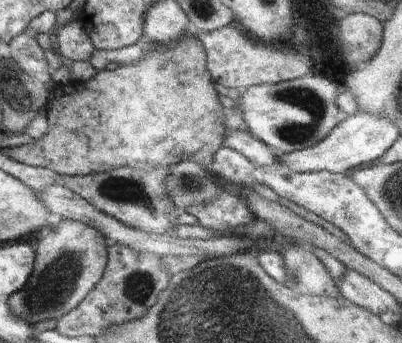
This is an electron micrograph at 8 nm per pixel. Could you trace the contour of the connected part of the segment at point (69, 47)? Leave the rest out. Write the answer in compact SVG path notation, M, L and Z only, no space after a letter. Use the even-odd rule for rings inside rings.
M73 19L60 25L56 32L58 48L66 58L73 60L73 62L87 61L90 58L95 46L80 19Z

